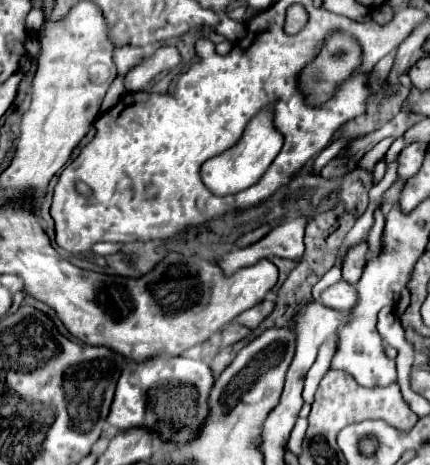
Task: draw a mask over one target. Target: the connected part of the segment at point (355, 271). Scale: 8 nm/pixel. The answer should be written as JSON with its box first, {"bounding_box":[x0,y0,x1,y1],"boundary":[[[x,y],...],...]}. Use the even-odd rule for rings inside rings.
{"bounding_box":[341,243,367,283],"boundary":[[[359,243],[351,247],[343,259],[341,275],[347,283],[357,283],[361,279],[361,273],[367,263],[367,243]]]}

